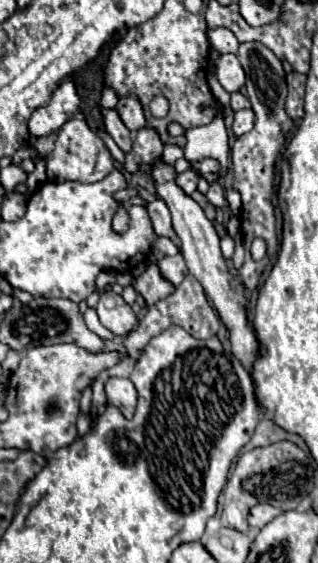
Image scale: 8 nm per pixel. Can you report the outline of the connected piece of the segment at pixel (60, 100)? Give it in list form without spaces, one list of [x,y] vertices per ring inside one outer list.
[[[66,78],[58,90],[52,94],[48,106],[38,108],[30,122],[28,122],[28,130],[34,138],[46,138],[54,132],[60,130],[60,126],[72,118],[74,112],[78,112],[80,106],[80,98],[76,94],[76,88],[72,84],[70,78]]]

